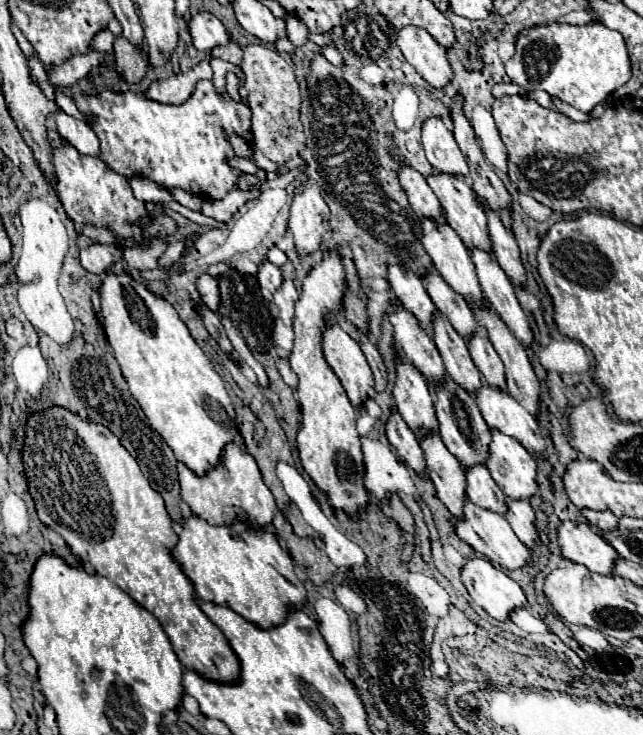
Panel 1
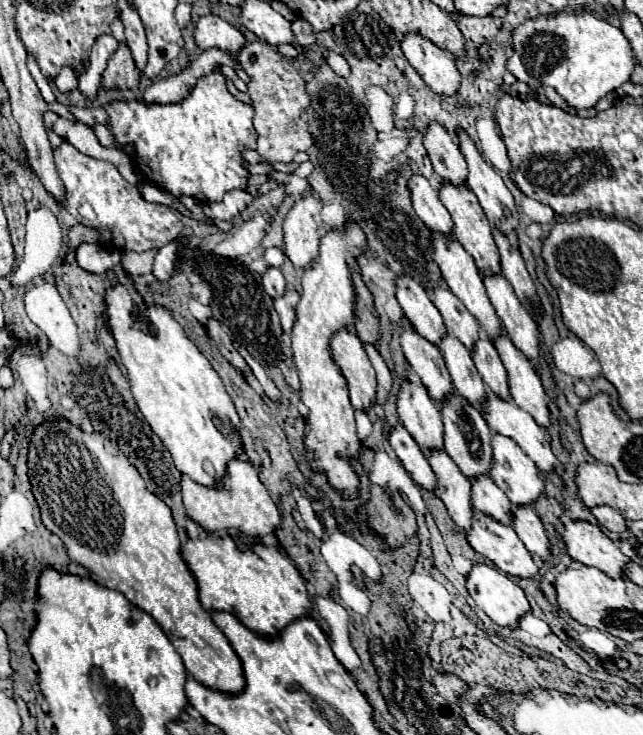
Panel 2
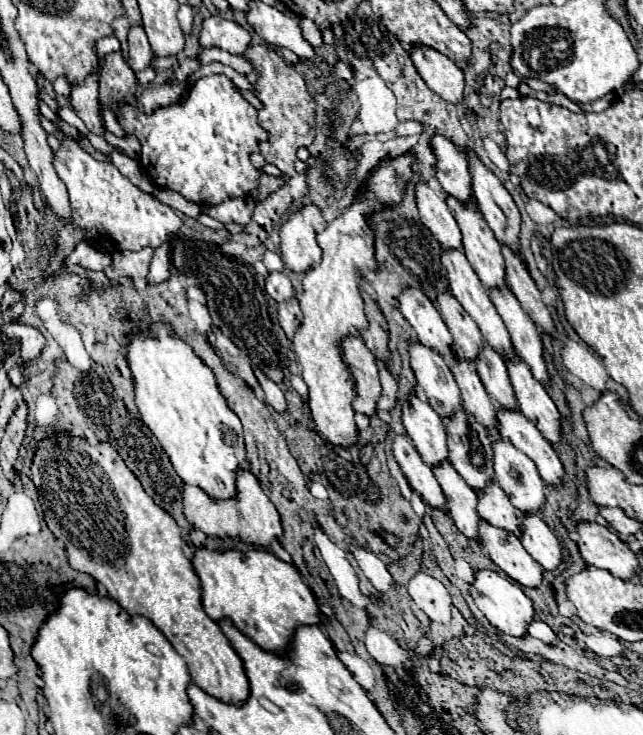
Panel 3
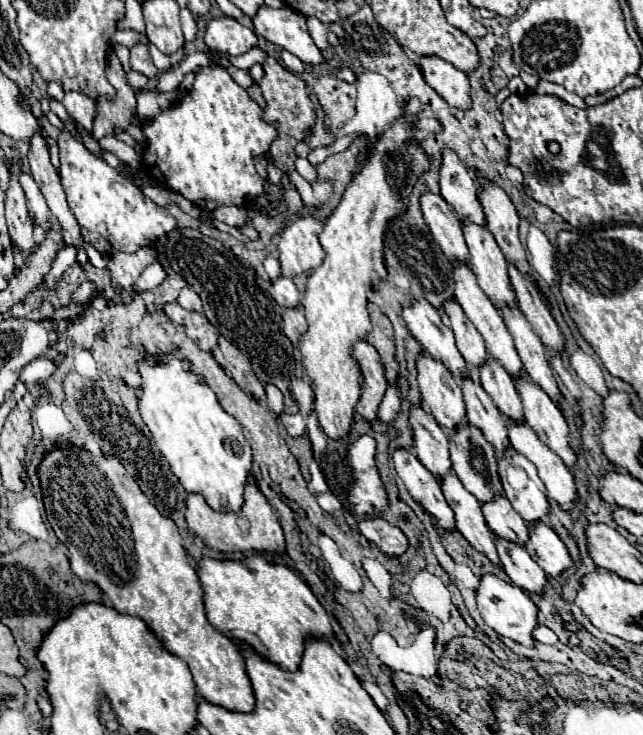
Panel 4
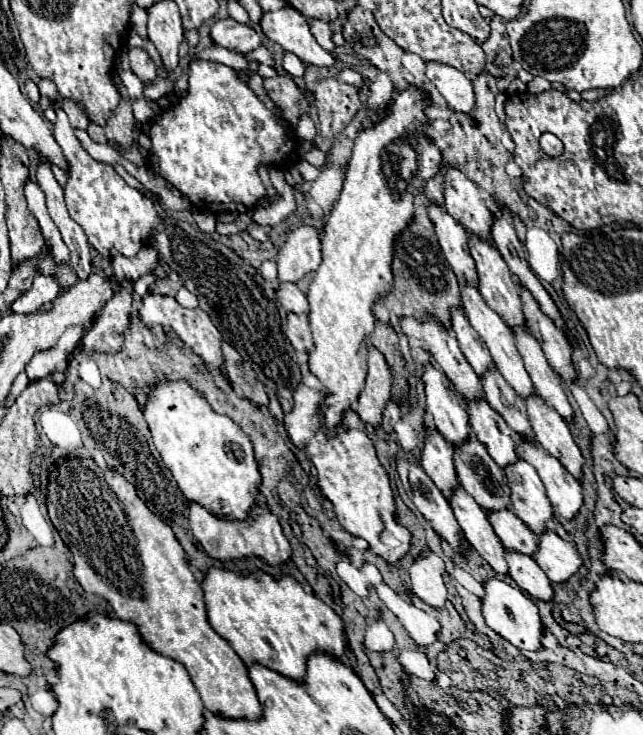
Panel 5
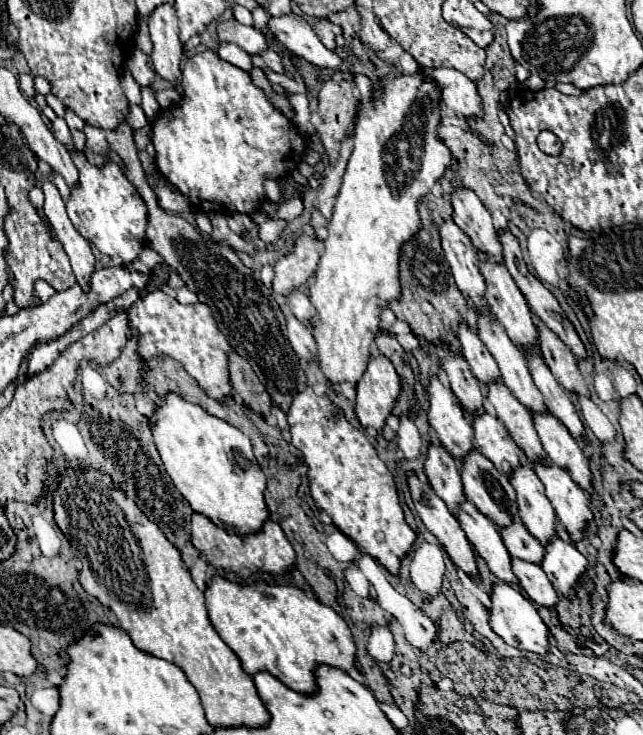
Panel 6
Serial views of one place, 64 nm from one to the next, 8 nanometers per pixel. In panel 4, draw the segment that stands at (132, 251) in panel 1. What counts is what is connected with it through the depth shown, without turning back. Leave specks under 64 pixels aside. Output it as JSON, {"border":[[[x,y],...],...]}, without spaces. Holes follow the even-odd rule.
{"border":[[[140,248],[134,254],[116,252],[110,256],[108,270],[112,272],[114,284],[120,288],[130,288],[142,270],[156,258],[156,248]]]}

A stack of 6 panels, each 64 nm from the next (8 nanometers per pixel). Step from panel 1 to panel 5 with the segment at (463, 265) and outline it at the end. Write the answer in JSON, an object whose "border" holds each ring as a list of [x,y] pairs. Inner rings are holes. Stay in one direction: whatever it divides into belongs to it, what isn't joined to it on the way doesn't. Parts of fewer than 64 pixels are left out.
{"border":[[[460,284],[460,298],[462,298],[462,308],[464,308],[464,314],[468,318],[468,322],[472,324],[472,328],[480,334],[480,338],[484,340],[486,348],[490,350],[490,356],[496,364],[496,368],[502,372],[502,376],[508,380],[508,384],[522,396],[530,396],[534,392],[534,386],[532,386],[532,380],[524,368],[524,362],[516,350],[516,342],[514,342],[514,334],[512,330],[506,326],[506,322],[486,304],[486,300],[482,298],[480,290],[472,284]]]}

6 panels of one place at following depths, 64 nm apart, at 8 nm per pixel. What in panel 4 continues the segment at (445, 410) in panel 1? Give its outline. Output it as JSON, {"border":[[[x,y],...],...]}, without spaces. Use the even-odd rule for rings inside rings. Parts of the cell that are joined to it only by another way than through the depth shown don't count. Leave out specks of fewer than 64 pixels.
{"border":[[[464,420],[460,426],[456,426],[450,436],[450,460],[452,460],[452,470],[456,472],[456,476],[460,476],[462,484],[468,488],[468,492],[472,492],[480,502],[490,500],[496,492],[502,492],[500,486],[500,478],[498,478],[498,470],[496,470],[496,456],[494,456],[494,448],[488,444],[488,440],[484,438],[484,434],[480,432],[480,428],[476,428],[474,424],[470,424],[468,420]]]}

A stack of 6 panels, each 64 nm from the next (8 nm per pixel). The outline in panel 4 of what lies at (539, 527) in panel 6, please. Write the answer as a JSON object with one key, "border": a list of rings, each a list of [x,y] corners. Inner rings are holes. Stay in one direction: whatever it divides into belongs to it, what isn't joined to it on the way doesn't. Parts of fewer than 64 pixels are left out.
{"border":[[[506,448],[498,458],[498,474],[512,508],[526,520],[540,520],[550,512],[546,488],[538,478],[536,466],[514,448]]]}

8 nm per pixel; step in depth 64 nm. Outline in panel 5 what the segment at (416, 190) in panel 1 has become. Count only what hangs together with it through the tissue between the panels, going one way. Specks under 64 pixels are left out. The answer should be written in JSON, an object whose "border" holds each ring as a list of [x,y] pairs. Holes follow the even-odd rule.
{"border":[[[428,202],[426,210],[428,210],[428,216],[434,224],[438,244],[440,244],[448,264],[452,266],[458,282],[460,284],[466,282],[466,284],[476,286],[478,276],[476,276],[476,270],[474,270],[474,260],[472,260],[470,250],[468,250],[468,232],[466,232],[466,228],[460,222],[456,222],[448,214],[448,210],[438,202]]]}

